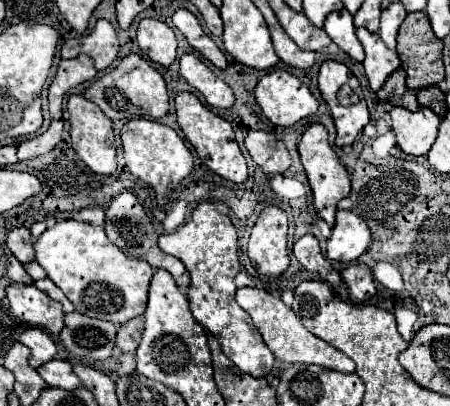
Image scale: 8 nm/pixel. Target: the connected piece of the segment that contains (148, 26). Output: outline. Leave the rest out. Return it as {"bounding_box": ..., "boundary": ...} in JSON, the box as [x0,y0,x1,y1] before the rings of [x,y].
{"bounding_box":[138,19,176,67],"boundary":[[[142,19],[138,23],[138,45],[150,61],[162,67],[170,67],[176,59],[176,35],[158,19]]]}

